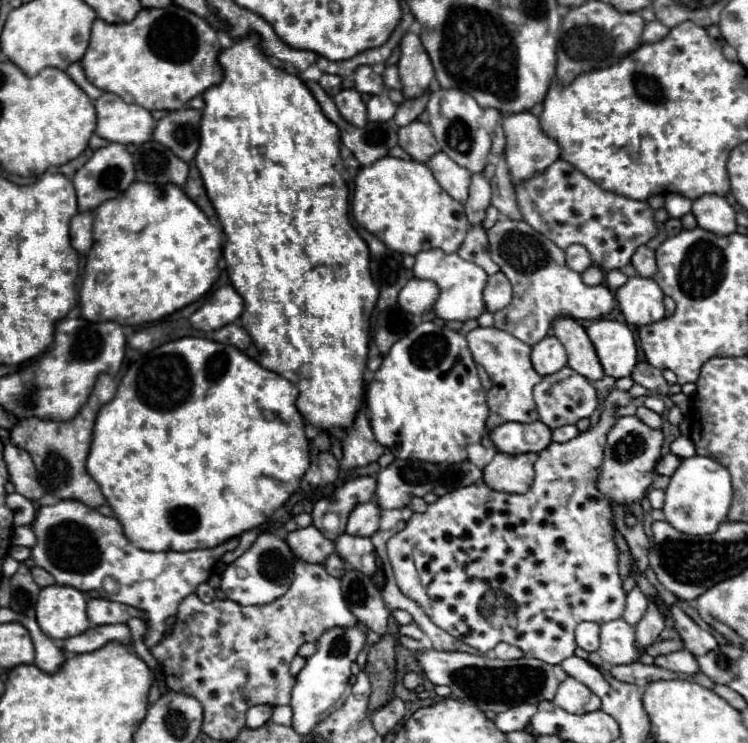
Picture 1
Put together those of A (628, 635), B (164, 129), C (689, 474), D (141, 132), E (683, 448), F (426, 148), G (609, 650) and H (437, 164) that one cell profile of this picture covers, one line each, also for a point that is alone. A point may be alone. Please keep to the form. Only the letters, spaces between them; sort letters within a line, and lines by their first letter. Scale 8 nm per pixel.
A G
B
C
D
E
F
H

